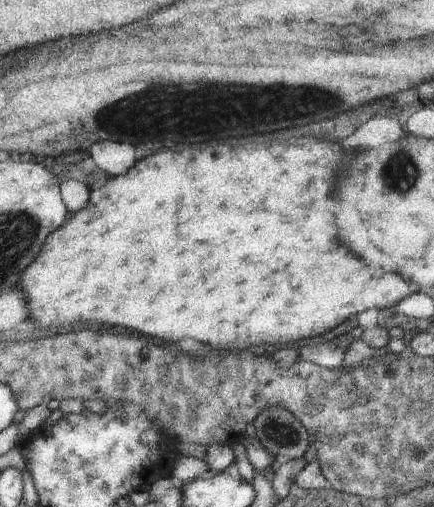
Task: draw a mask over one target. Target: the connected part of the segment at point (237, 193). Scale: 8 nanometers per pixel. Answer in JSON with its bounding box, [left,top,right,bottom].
[18,138,414,350]

